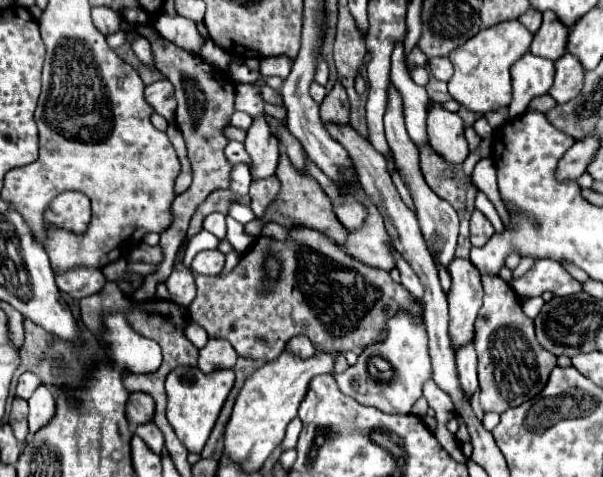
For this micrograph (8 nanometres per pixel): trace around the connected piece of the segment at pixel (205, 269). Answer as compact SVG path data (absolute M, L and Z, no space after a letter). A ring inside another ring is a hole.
M295 225L287 229L289 237L285 241L277 241L271 237L257 237L253 247L243 253L239 265L227 273L219 275L225 263L225 255L215 251L203 251L199 253L191 269L199 275L195 275L197 281L197 297L191 303L191 319L205 327L209 337L213 339L227 339L235 351L241 357L259 359L259 361L275 361L283 349L289 337L295 335L307 335L317 351L353 351L361 353L365 345L371 341L377 341L383 333L383 321L397 313L397 309L411 309L413 313L419 311L413 297L403 289L401 283L391 281L389 273L383 269L373 269L355 257L347 255L343 247L339 247L329 237L323 237L321 231ZM267 257L275 257L281 265L279 277L269 279L265 273L265 261Z

